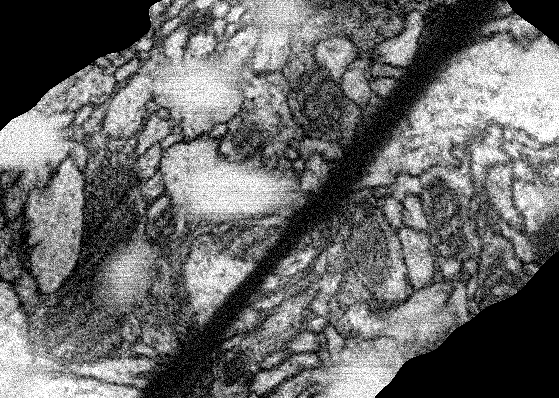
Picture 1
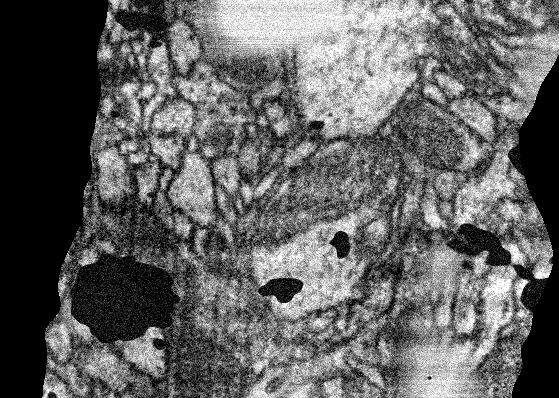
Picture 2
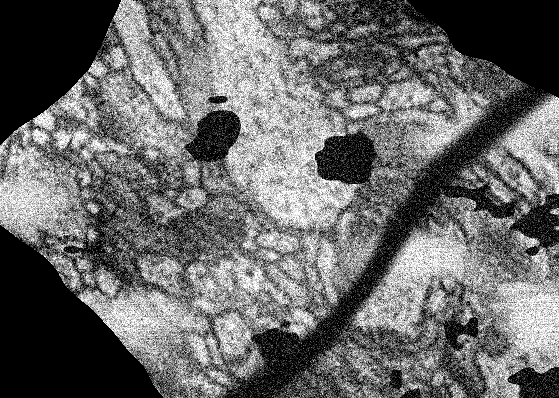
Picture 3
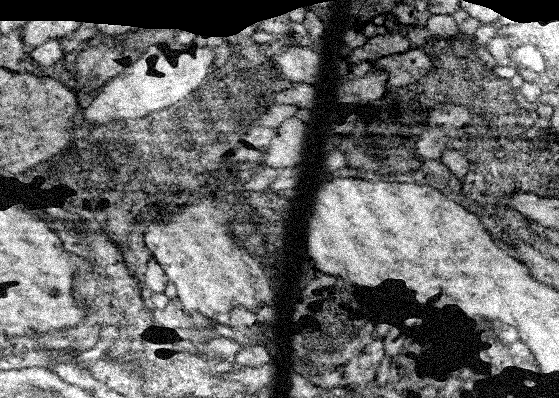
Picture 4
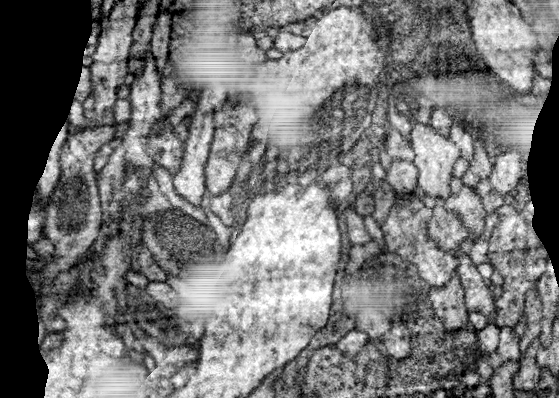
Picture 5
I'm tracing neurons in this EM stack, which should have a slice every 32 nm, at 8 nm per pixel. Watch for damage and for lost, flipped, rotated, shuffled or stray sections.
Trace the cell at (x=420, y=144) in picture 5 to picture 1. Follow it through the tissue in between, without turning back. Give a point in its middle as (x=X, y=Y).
(x=187, y=166)

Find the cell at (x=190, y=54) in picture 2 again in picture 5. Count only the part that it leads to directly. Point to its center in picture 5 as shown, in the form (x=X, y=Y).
(x=447, y=303)

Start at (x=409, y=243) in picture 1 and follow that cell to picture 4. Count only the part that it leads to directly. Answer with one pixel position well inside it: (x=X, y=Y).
(x=362, y=370)

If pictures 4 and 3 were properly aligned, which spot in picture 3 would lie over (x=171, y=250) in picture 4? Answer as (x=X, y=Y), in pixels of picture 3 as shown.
(x=406, y=313)

